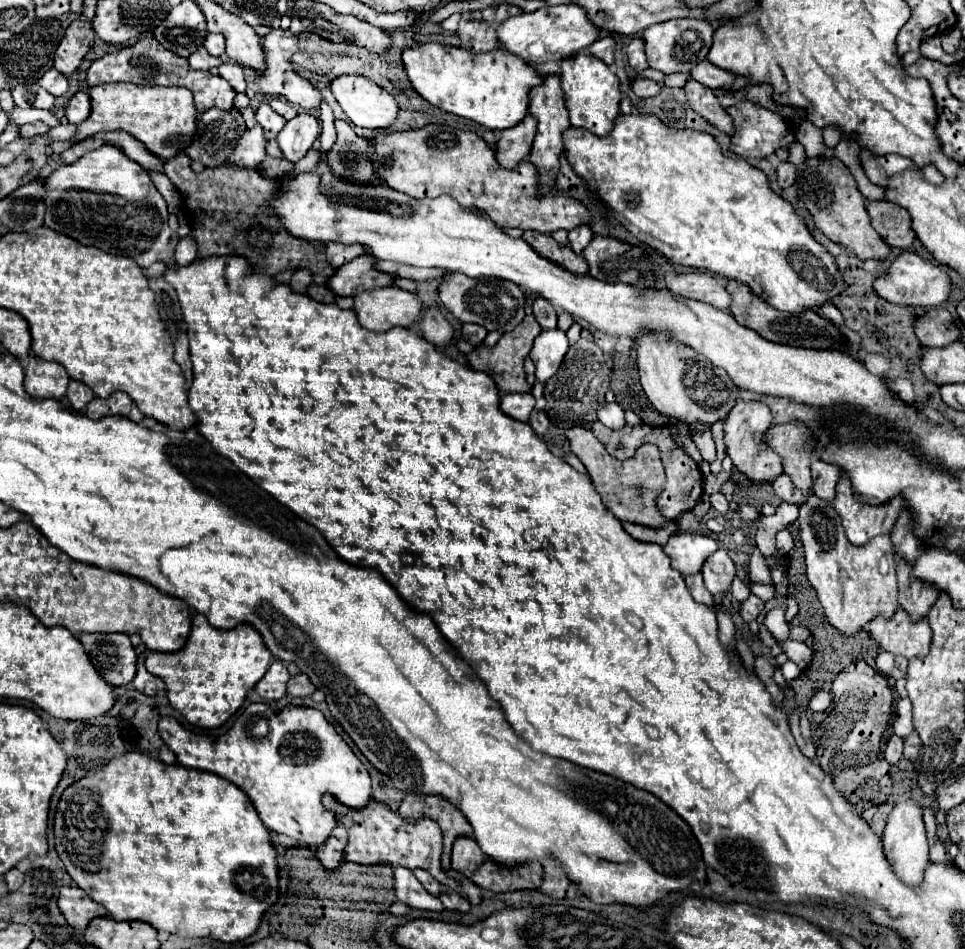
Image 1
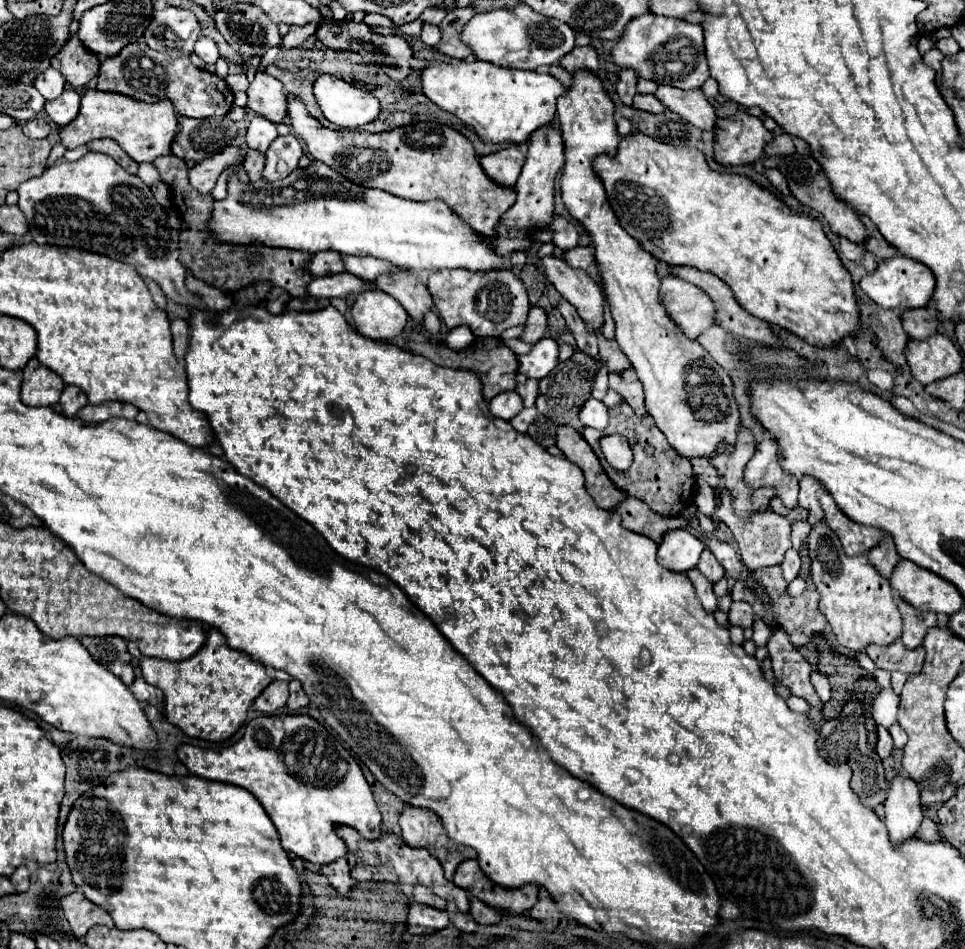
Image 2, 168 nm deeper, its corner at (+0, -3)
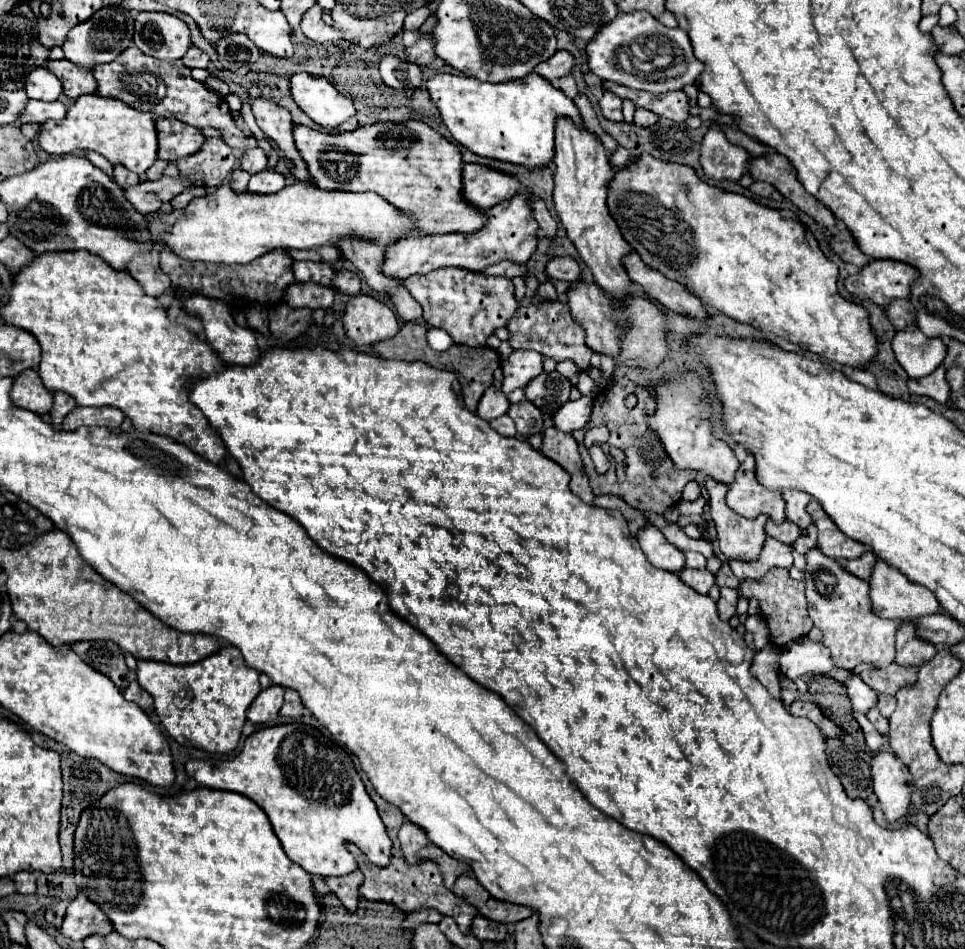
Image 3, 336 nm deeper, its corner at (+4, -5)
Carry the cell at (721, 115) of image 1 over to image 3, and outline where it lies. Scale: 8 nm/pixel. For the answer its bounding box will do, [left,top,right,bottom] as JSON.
[604,81,690,123]

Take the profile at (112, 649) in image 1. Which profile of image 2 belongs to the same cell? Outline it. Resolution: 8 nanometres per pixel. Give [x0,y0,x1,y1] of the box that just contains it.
[80,637,134,687]

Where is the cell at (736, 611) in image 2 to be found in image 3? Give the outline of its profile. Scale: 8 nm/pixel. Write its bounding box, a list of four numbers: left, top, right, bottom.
[718,589,738,621]

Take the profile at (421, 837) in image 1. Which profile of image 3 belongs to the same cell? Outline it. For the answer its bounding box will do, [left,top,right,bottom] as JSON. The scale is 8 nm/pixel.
[346,843,478,933]

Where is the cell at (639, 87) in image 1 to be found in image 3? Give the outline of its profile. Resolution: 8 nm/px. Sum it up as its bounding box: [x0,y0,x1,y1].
[634,109,660,127]

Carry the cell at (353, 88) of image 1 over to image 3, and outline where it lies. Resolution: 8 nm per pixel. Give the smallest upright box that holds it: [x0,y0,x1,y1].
[290,73,356,129]

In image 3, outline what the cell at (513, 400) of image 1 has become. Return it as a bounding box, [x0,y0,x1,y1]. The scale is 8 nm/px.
[476,387,510,421]

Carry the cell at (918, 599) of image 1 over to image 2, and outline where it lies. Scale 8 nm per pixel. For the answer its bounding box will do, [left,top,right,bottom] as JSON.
[898,599,938,649]

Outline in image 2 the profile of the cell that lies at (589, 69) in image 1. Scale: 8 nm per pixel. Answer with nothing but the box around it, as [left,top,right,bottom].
[558,71,740,459]

